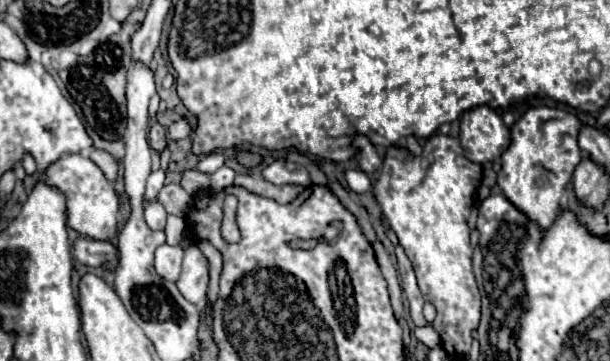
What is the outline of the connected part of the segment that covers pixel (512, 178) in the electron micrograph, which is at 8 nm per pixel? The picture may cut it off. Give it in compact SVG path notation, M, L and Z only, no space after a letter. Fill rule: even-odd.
M543 105L529 107L523 117L511 125L511 145L501 155L497 185L503 189L505 197L529 219L539 223L541 229L551 227L555 221L565 185L571 181L573 171L581 161L581 149L577 145L579 129L581 121L573 113Z

